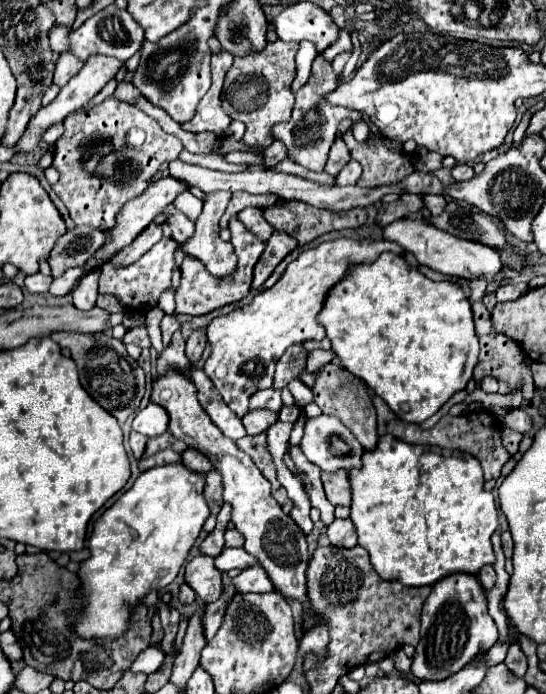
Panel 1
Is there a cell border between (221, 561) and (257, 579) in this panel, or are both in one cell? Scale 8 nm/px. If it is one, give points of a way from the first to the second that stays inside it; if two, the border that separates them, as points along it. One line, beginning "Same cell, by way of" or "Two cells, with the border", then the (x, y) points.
Two cells, with the border (240, 572), (242, 570), (245, 570), (246, 568), (253, 568), (254, 566), (259, 565)

